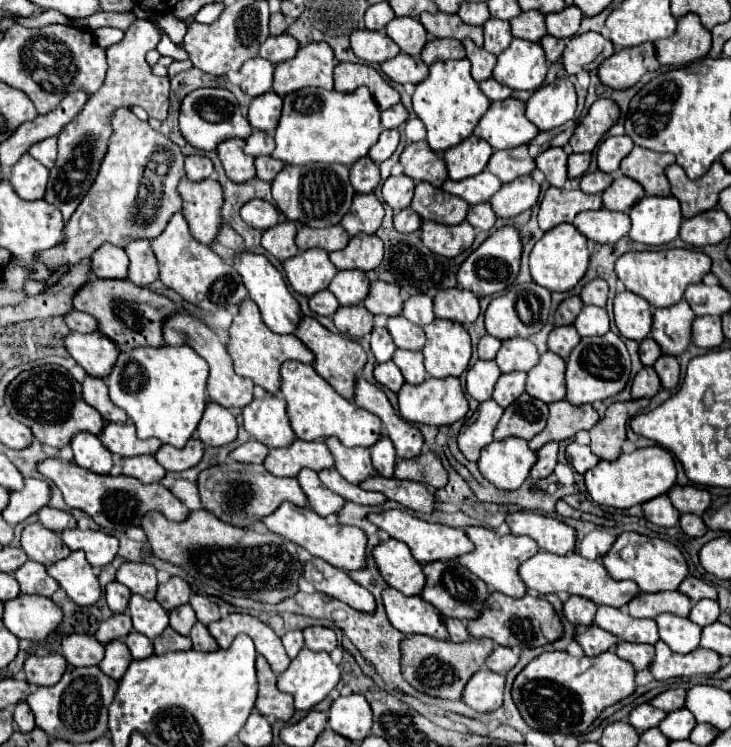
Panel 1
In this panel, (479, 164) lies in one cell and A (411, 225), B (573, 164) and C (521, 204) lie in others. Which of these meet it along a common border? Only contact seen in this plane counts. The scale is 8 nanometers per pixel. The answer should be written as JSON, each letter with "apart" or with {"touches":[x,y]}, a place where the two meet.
{"A":"apart","B":"apart","C":"apart"}

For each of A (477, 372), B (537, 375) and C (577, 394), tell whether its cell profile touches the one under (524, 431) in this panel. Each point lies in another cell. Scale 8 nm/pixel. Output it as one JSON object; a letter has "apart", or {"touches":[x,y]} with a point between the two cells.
{"A":"apart","B":{"touches":[536,398]},"C":"apart"}

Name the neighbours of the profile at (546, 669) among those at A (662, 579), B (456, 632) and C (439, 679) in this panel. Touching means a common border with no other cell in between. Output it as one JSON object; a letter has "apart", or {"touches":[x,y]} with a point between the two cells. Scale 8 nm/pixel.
{"A":"apart","B":"apart","C":"apart"}

